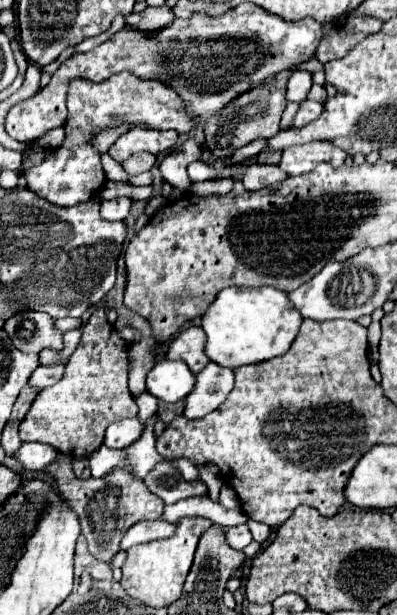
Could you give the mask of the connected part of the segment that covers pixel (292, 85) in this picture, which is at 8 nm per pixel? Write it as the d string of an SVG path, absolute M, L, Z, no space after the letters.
M296 70L296 74L290 76L288 88L286 88L286 98L290 102L302 102L312 86L312 72L306 70Z

